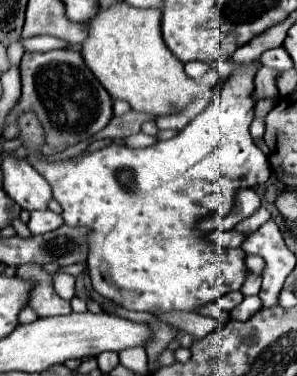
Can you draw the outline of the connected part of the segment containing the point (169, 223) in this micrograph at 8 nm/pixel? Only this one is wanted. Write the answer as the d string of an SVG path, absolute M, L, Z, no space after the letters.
M253 61L249 65L245 65L245 69L235 69L223 83L219 83L213 91L213 97L211 97L211 103L207 105L205 111L201 111L195 119L189 121L189 125L185 125L185 129L181 129L171 141L157 141L155 145L151 147L145 147L145 149L131 149L131 147L123 147L123 145L109 145L109 147L103 147L99 151L93 151L93 153L81 153L77 157L71 157L71 159L65 159L65 161L43 161L43 145L45 145L45 131L41 129L41 123L37 121L37 115L33 111L25 111L17 117L17 127L19 127L19 139L23 143L23 147L29 151L27 155L27 161L49 181L51 189L53 189L53 195L57 199L57 203L63 207L63 219L67 225L71 227L77 227L77 225L83 225L83 227L89 227L89 259L87 259L87 265L89 265L89 275L91 275L91 285L93 289L115 301L119 307L125 307L125 309L133 309L133 311L149 311L153 315L157 313L163 313L163 311L195 311L197 307L205 305L205 303L211 303L215 299L219 299L221 295L229 293L229 291L237 291L241 289L243 281L245 281L245 263L243 263L243 249L229 249L229 261L227 261L227 253L223 255L221 251L217 251L219 247L211 245L207 239L205 239L205 233L201 231L195 231L193 225L197 219L201 219L203 215L207 213L229 213L231 207L233 207L233 199L235 199L235 189L239 187L255 187L255 185L261 185L269 179L269 161L267 157L263 155L263 151L253 143L251 135L249 135L249 125L255 117L255 99L253 99L253 93L255 93L255 73L261 69L261 61Z

